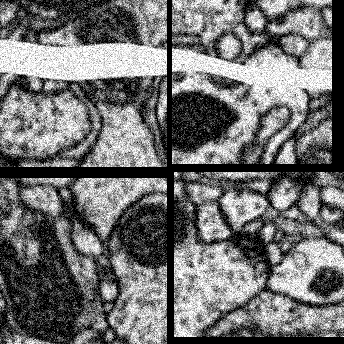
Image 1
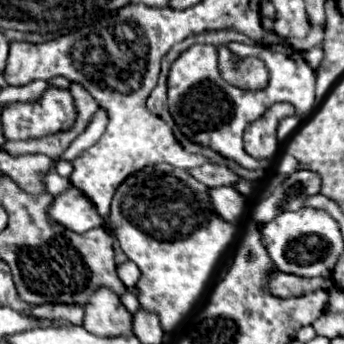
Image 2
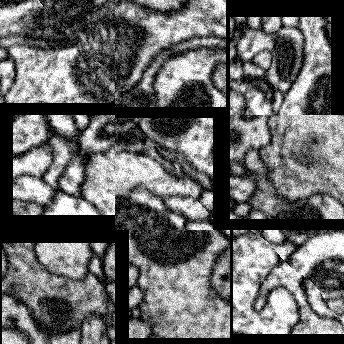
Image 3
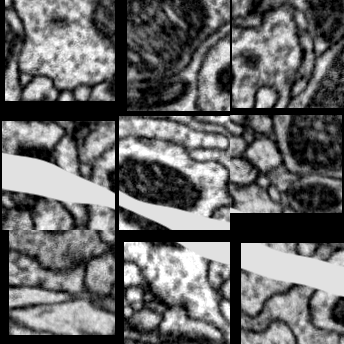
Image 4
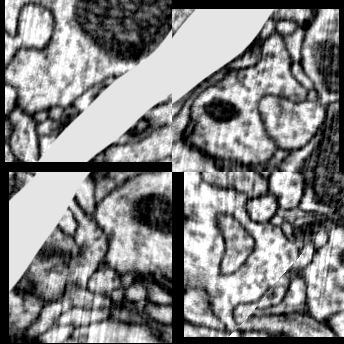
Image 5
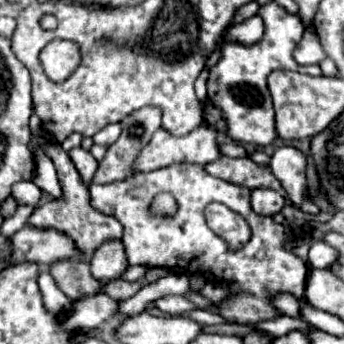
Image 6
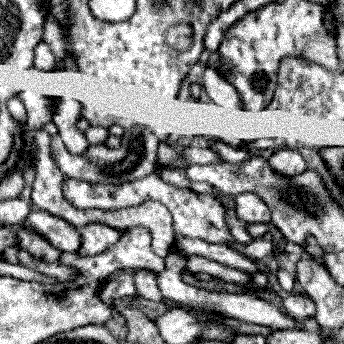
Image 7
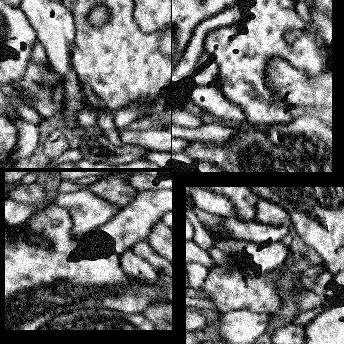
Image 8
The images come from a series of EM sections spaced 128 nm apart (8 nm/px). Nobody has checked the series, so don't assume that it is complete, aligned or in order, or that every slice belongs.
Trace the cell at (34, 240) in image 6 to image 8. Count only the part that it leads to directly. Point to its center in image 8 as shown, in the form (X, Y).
(91, 213)

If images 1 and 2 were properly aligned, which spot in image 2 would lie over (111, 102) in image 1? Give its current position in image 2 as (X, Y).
(114, 92)

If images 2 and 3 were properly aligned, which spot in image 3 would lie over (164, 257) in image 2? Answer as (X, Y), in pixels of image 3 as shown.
(162, 282)

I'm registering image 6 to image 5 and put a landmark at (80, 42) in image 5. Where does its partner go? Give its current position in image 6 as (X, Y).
(108, 73)

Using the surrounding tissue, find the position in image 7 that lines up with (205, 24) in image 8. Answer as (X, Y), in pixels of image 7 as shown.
(221, 14)

